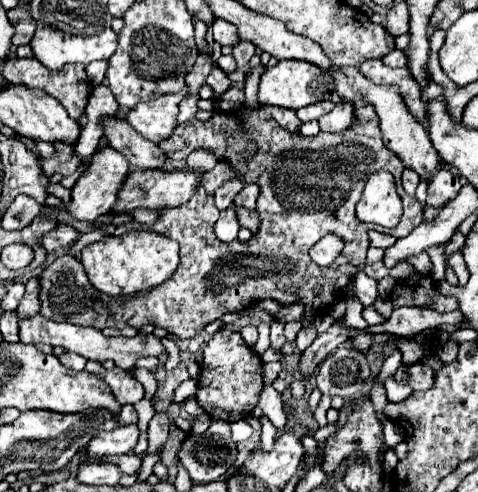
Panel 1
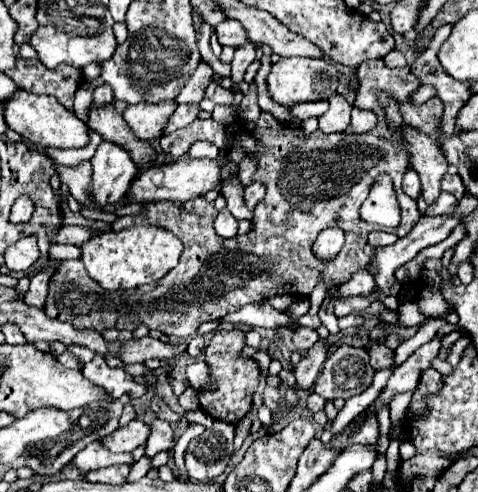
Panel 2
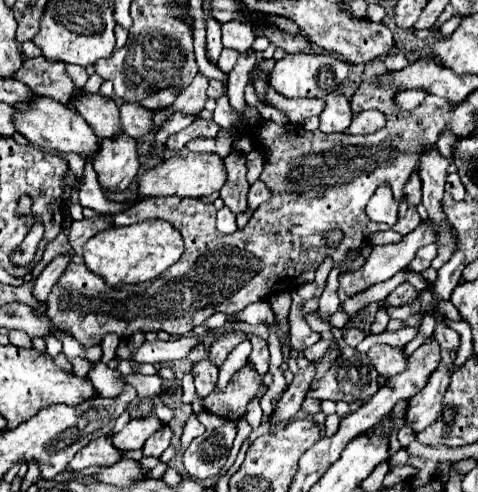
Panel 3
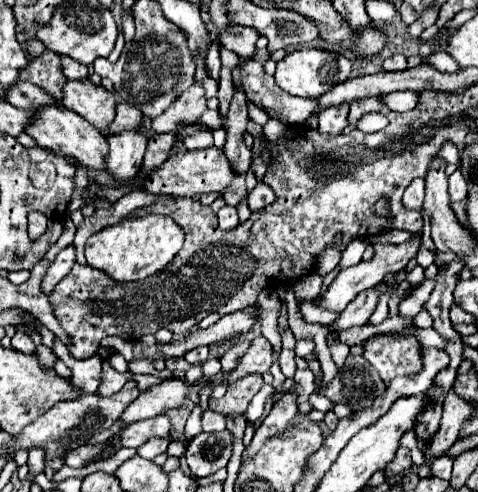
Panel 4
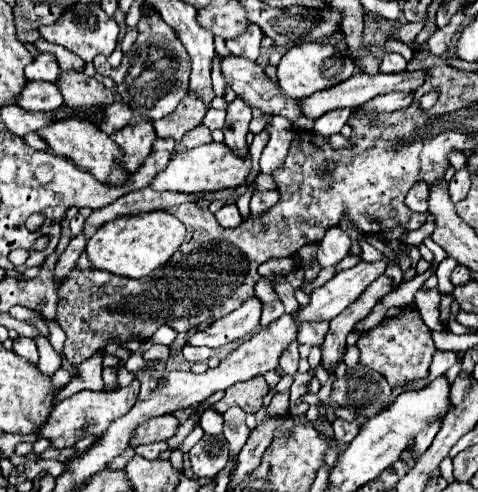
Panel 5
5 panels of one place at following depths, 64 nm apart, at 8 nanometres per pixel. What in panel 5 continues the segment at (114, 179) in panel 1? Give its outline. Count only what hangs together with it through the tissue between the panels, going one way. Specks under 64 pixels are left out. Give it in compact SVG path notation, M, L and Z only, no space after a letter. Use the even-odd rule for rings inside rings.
M142 120L136 126L126 126L114 132L110 138L124 152L124 156L120 158L120 164L124 164L124 168L128 168L128 172L134 174L150 154L152 142L156 140L156 132L152 128L152 122Z

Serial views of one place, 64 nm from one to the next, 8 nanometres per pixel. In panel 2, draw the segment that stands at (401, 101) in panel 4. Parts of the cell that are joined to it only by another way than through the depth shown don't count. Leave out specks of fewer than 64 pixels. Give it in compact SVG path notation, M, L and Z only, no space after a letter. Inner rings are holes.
M420 86L420 88L412 94L412 102L420 104L420 102L426 102L426 100L430 100L430 98L434 98L434 96L436 96L436 88L434 88L434 86Z

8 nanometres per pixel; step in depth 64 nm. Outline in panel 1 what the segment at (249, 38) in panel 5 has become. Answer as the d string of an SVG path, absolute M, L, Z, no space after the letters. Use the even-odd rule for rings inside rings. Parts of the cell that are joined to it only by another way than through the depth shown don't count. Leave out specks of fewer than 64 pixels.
M216 20L216 22L212 24L212 30L214 30L214 40L216 40L218 44L222 44L222 46L224 46L224 44L232 46L232 44L238 44L238 42L240 42L234 24L226 24L224 20Z

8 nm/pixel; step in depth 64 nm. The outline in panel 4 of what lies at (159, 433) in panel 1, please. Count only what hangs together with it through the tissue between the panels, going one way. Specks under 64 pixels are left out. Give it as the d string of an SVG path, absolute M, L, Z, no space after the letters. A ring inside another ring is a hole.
M156 436L156 438L148 440L144 446L140 446L140 448L138 448L138 454L140 454L142 458L154 460L158 454L164 454L164 452L166 452L168 442L170 442L168 436L166 436L166 438L158 438L158 436Z

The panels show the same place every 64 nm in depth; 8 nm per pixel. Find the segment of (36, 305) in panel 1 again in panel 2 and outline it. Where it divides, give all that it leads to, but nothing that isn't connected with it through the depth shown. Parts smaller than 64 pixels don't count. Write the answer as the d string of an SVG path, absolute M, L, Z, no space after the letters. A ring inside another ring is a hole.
M54 266L46 268L46 270L40 270L30 278L30 290L22 298L24 304L36 306L36 308L44 306L44 300L46 300L46 294L48 294L48 282L50 282L50 276L52 276L52 268Z

